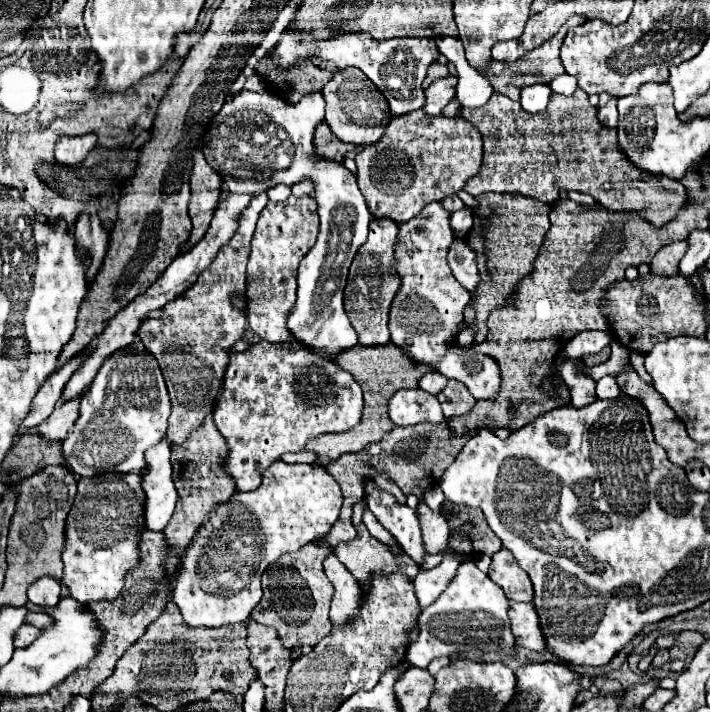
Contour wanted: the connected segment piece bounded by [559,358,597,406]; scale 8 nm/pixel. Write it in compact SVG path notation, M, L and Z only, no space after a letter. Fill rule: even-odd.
M577 358L563 360L565 368L559 368L561 378L571 390L571 406L587 406L597 400L595 396L595 380L589 378L583 370L577 368Z

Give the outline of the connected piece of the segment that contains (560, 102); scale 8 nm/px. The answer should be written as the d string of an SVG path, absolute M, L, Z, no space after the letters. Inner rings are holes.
M577 88L571 96L551 94L551 104L537 114L525 112L519 102L493 92L489 102L481 108L461 108L461 116L475 124L475 128L483 136L483 164L479 168L479 174L475 174L463 190L479 196L485 192L499 192L499 194L523 194L535 200L541 200L545 204L551 204L559 200L559 190L577 190L583 194L589 194L597 200L597 204L603 204L609 210L629 210L639 212L655 226L663 226L669 220L677 216L677 212L685 204L685 188L681 182L667 180L665 176L647 176L647 172L639 172L635 164L627 164L627 156L619 152L617 142L617 130L605 128L595 118L595 108L589 104L587 94Z

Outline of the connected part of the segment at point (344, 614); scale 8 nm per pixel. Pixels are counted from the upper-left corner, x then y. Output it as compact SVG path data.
M335 554L327 556L325 574L335 588L333 602L331 602L331 622L339 626L347 624L357 614L361 602L361 586L349 571L341 566Z

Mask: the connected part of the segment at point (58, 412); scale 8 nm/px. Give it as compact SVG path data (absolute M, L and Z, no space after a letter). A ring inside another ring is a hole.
M81 398L57 404L53 414L37 426L37 434L47 442L61 442L67 436L67 432L73 428L79 416L79 400Z

